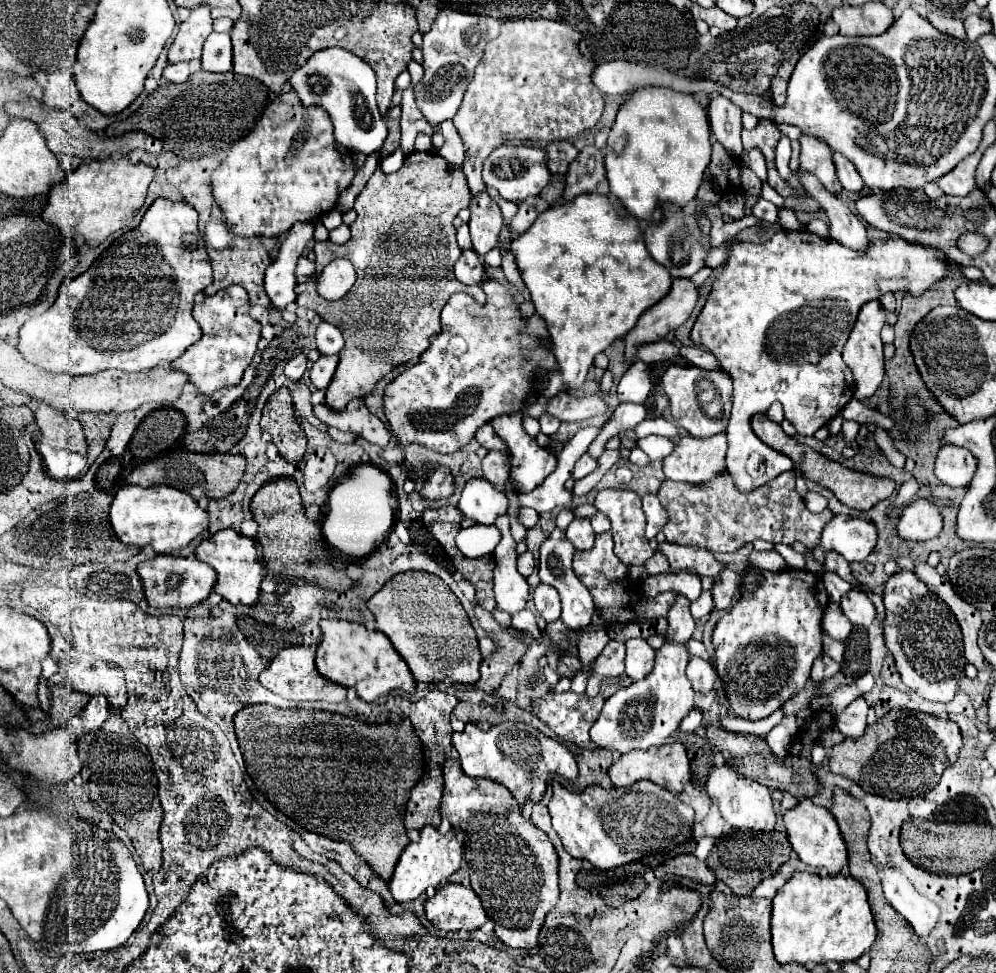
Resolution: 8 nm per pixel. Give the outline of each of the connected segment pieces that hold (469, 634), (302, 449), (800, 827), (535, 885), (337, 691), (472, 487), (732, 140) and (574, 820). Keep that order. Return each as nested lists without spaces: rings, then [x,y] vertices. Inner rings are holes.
[[[426,571],[398,573],[366,605],[376,619],[376,629],[388,635],[416,681],[438,683],[448,677],[456,683],[476,683],[480,679],[476,631],[458,597],[440,577]]]
[[[286,387],[274,391],[266,401],[260,427],[262,431],[270,433],[272,443],[288,463],[302,461],[306,453],[306,435],[294,417],[292,397]]]
[[[804,799],[794,809],[784,813],[784,825],[786,825],[790,845],[798,853],[802,863],[824,869],[828,875],[838,875],[842,867],[848,863],[846,843],[842,839],[834,815],[828,809],[814,805],[810,799]]]
[[[448,759],[444,763],[444,795],[440,803],[440,813],[446,817],[454,831],[460,831],[460,841],[464,847],[464,859],[470,867],[470,881],[476,895],[482,899],[486,915],[494,921],[494,933],[498,939],[512,949],[532,949],[538,945],[538,931],[544,923],[546,913],[558,901],[558,855],[544,831],[526,823],[518,803],[506,787],[490,779],[468,777],[460,769],[458,759]]]
[[[288,647],[272,659],[272,663],[262,671],[260,683],[290,701],[328,701],[328,703],[342,703],[346,701],[346,687],[338,687],[336,683],[330,683],[328,679],[322,679],[318,671],[314,671],[314,655],[316,647]]]
[[[486,479],[466,483],[458,509],[478,525],[494,525],[496,517],[508,513],[508,497]]]
[[[718,95],[708,105],[708,121],[710,131],[716,137],[716,141],[726,149],[726,153],[734,159],[740,159],[742,155],[742,109],[734,105],[730,99]]]
[[[554,783],[548,809],[564,849],[576,859],[590,861],[596,869],[616,869],[644,855],[682,845],[692,837],[694,825],[694,809],[656,783],[610,789],[594,785],[582,793],[570,793],[560,783]]]

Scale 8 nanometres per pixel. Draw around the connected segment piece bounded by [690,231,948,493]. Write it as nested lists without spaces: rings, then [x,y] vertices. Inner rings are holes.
[[[782,231],[762,245],[734,241],[726,245],[726,251],[726,263],[712,283],[706,303],[690,331],[690,339],[694,345],[712,351],[734,381],[734,405],[726,429],[726,463],[738,491],[748,493],[768,483],[768,461],[762,459],[762,453],[756,453],[756,437],[752,437],[750,419],[756,413],[766,413],[774,401],[780,401],[782,407],[794,407],[796,417],[806,417],[806,421],[812,423],[812,433],[836,417],[854,395],[852,371],[842,359],[842,347],[862,303],[878,299],[878,295],[886,291],[926,291],[930,283],[946,275],[948,259],[940,257],[940,253],[930,247],[916,247],[902,237],[872,241],[870,251],[858,255],[858,251],[850,251],[834,243],[834,239],[818,239],[808,231]],[[804,359],[822,359],[822,363],[808,363]]]

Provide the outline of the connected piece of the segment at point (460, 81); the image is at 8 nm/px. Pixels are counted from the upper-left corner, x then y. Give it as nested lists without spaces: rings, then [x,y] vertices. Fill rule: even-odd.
[[[448,7],[442,9],[432,23],[432,29],[424,35],[422,45],[424,79],[418,83],[418,107],[422,107],[422,113],[430,119],[430,123],[440,125],[444,119],[452,119],[452,115],[456,115],[488,39],[498,37],[498,33],[498,21],[492,17],[458,13]]]

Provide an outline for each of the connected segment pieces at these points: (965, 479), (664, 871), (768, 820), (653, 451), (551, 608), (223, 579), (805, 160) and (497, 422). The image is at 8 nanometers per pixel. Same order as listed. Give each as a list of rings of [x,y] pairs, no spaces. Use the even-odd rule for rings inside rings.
[[[944,445],[936,457],[934,473],[938,481],[944,485],[968,487],[976,473],[976,467],[978,461],[968,449],[956,445]]]
[[[678,855],[678,857],[666,861],[664,865],[656,867],[654,875],[656,877],[678,875],[678,877],[686,877],[696,883],[702,883],[702,885],[714,885],[714,881],[716,881],[714,873],[706,867],[706,863],[698,861],[694,855]]]
[[[722,765],[714,767],[708,775],[706,781],[708,795],[718,801],[722,817],[726,823],[738,829],[754,829],[754,831],[772,831],[776,823],[776,813],[774,813],[774,801],[770,797],[770,789],[766,785],[760,785],[756,781],[748,781],[742,775],[738,775],[732,767]]]
[[[650,435],[650,437],[644,437],[644,439],[638,439],[638,447],[652,459],[664,459],[672,453],[674,449],[674,443],[666,437],[658,437],[658,435]]]
[[[540,583],[534,589],[534,605],[544,621],[560,619],[560,603],[558,603],[558,593],[554,591],[554,587],[546,587]]]
[[[222,529],[214,533],[212,537],[204,539],[196,547],[196,557],[204,563],[208,563],[216,571],[216,583],[214,593],[222,595],[232,605],[254,605],[258,603],[260,593],[260,581],[264,579],[264,563],[260,557],[258,543],[250,537],[244,537],[236,533],[234,529]]]
[[[800,135],[800,171],[818,177],[822,187],[832,195],[840,195],[844,189],[836,177],[830,145],[814,135]]]
[[[516,411],[516,413],[508,413],[508,415],[500,415],[500,417],[494,417],[490,421],[490,425],[494,427],[496,435],[500,439],[504,439],[504,443],[508,445],[508,451],[510,451],[510,465],[512,465],[512,479],[516,483],[516,491],[522,491],[522,493],[530,493],[534,491],[538,485],[542,485],[542,481],[554,471],[556,467],[556,457],[550,449],[544,449],[540,447],[522,427],[522,413]]]

